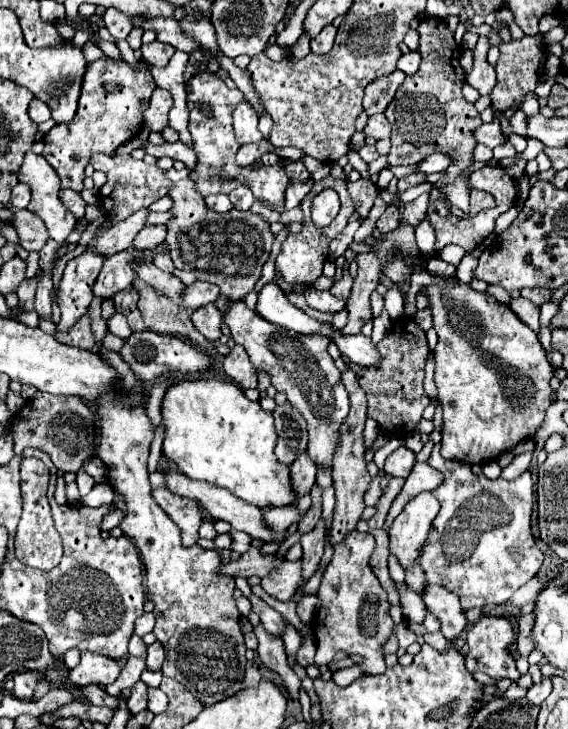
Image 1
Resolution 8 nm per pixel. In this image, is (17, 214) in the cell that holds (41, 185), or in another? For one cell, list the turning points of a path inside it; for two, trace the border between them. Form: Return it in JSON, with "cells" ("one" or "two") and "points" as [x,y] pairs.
{"cells":"two","points":[[27,208],[42,218],[49,233],[48,241],[46,241],[46,244],[39,252]]}

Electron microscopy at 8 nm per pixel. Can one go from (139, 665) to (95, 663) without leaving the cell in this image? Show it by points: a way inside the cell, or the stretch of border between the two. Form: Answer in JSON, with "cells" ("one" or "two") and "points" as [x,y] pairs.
{"cells":"two","points":[[105,686],[111,685],[120,676],[120,673],[122,673],[122,669],[124,669],[124,667],[126,666],[127,658]]}

